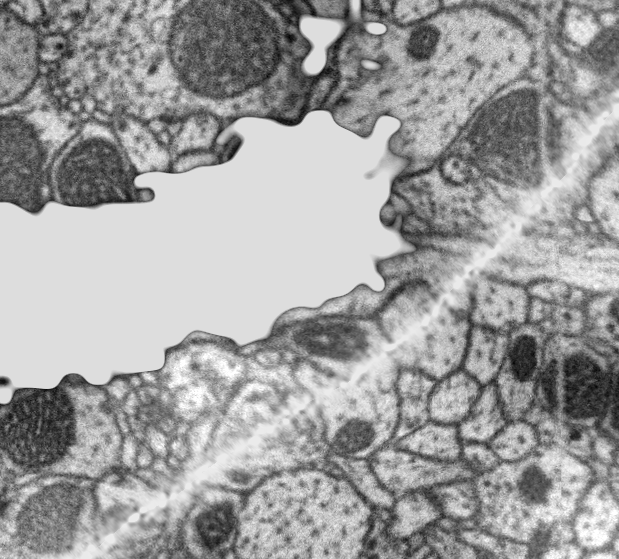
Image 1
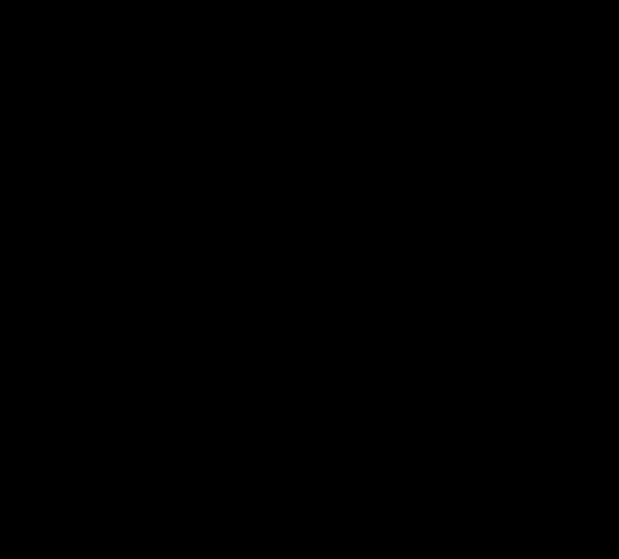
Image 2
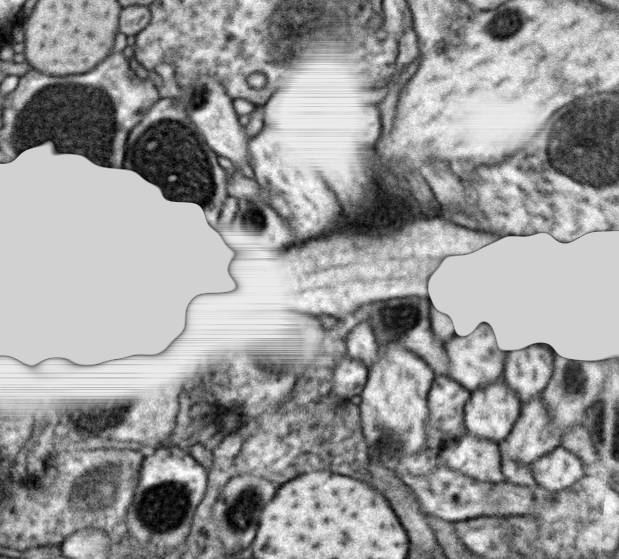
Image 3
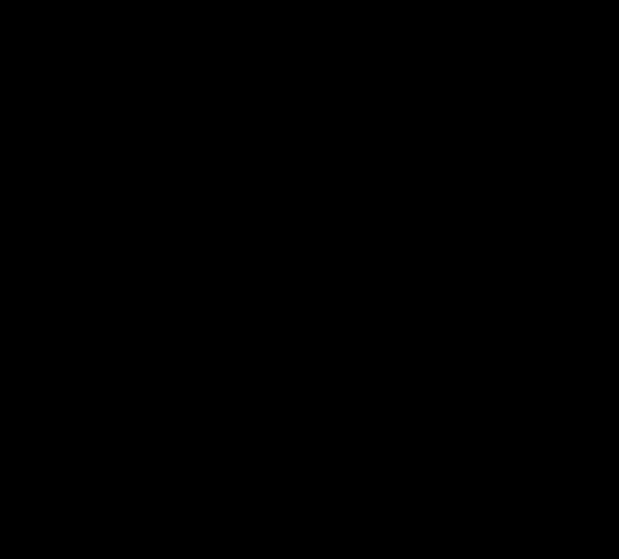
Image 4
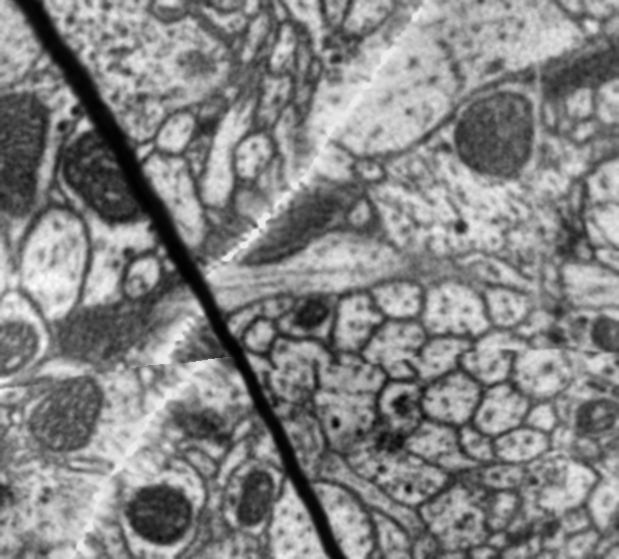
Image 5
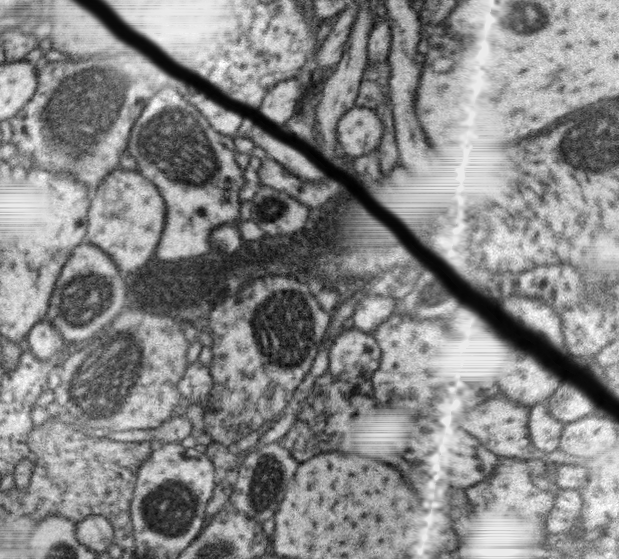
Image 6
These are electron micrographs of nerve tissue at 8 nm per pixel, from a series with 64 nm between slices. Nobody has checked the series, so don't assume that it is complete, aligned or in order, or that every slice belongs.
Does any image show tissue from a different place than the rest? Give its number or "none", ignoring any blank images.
none

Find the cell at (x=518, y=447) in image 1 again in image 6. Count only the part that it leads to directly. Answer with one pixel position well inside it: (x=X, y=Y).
(x=589, y=438)

